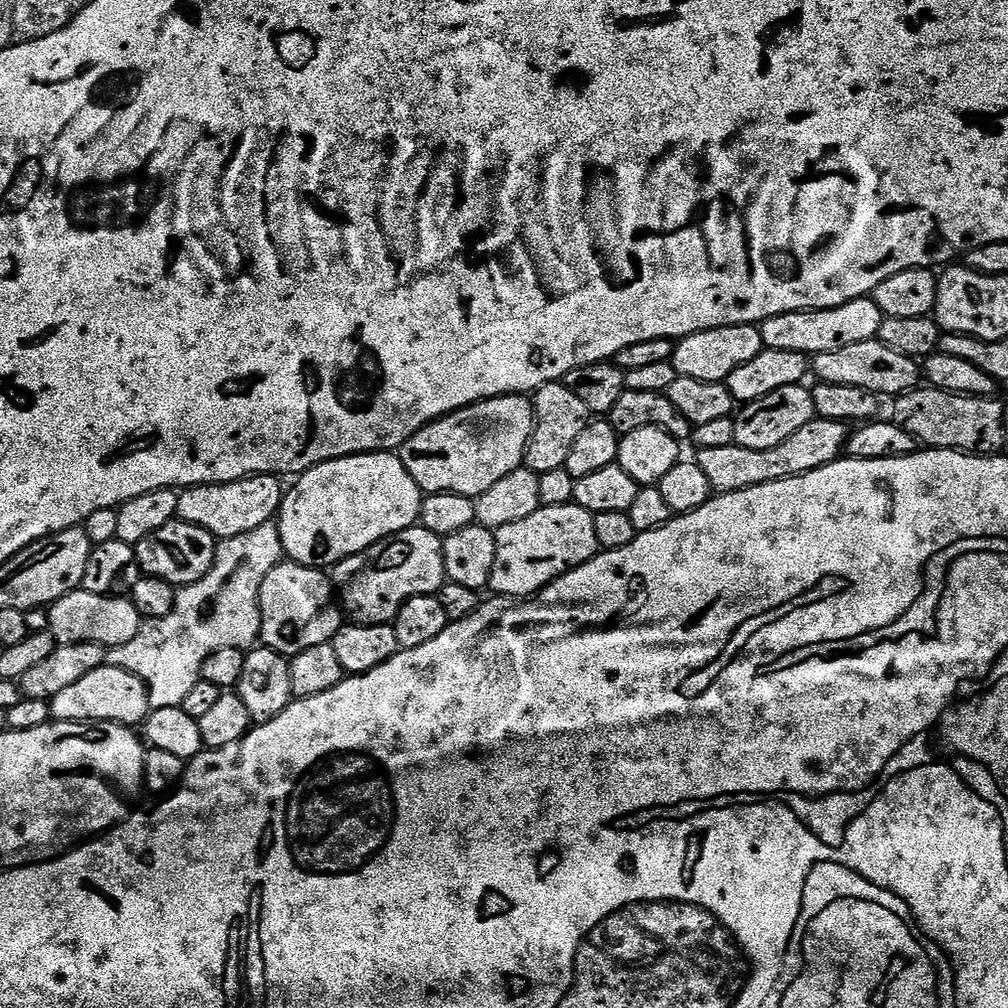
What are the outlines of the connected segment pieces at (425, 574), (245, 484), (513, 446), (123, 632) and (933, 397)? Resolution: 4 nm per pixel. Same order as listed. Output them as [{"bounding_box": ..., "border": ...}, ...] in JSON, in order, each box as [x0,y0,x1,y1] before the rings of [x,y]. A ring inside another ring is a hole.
[{"bounding_box":[330,526,446,624],"border":[[[423,526],[380,540],[331,569],[330,579],[343,611],[357,624],[392,624],[398,610],[415,596],[434,596],[446,583],[444,542]]]},{"bounding_box":[176,476,285,540],"border":[[[248,476],[229,484],[193,484],[179,493],[176,514],[179,519],[210,530],[220,540],[250,534],[250,530],[258,530],[279,513],[285,494],[280,482],[274,476]]]},{"bounding_box":[398,395,536,498],"border":[[[527,395],[495,396],[459,408],[457,412],[450,412],[447,416],[439,416],[437,420],[433,420],[407,440],[399,448],[398,455],[406,470],[410,470],[410,478],[414,478],[421,493],[453,492],[475,498],[490,490],[494,482],[506,478],[506,474],[523,465],[526,446],[530,442],[532,428],[535,425],[536,409]]]},{"bounding_box":[48,590,141,650],"border":[[[77,590],[58,598],[58,602],[48,608],[48,631],[52,633],[57,644],[94,642],[101,644],[105,650],[117,648],[130,642],[130,638],[138,634],[141,623],[139,610],[133,606],[131,599],[120,594],[103,596]]]},{"bounding_box":[891,386,1004,454],"border":[[[931,386],[895,397],[891,419],[925,449],[945,448],[951,452],[996,454],[1004,444],[1004,404],[990,396],[959,396]]]}]

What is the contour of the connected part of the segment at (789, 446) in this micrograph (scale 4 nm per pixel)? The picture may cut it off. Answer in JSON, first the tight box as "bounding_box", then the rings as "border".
{"bounding_box":[694,419,850,494],"border":[[[814,419],[802,430],[790,434],[786,442],[778,442],[770,450],[746,450],[741,444],[730,446],[714,446],[699,449],[694,462],[702,466],[706,478],[710,478],[713,493],[723,494],[746,490],[750,486],[762,486],[766,482],[778,482],[786,478],[804,476],[808,472],[818,470],[822,466],[832,464],[841,459],[850,435],[849,425],[837,420]]]}

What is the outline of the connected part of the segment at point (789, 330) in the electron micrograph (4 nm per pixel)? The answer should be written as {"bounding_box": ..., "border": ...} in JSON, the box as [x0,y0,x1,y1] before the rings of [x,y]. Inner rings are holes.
{"bounding_box":[759,296,884,358],"border":[[[863,296],[833,308],[813,308],[811,312],[787,312],[766,318],[759,325],[765,348],[774,350],[794,350],[811,358],[829,352],[842,350],[842,346],[854,346],[854,342],[866,342],[876,339],[884,312],[875,302]]]}

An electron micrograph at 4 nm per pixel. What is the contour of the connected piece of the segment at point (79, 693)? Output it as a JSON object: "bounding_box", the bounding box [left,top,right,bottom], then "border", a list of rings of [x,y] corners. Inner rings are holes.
{"bounding_box":[50,662,152,729],"border":[[[105,662],[98,670],[86,674],[79,682],[74,682],[66,690],[54,694],[50,701],[52,720],[74,722],[75,724],[91,724],[93,722],[110,722],[125,724],[135,729],[147,720],[152,703],[148,697],[148,688],[134,674],[121,668],[115,668]]]}

